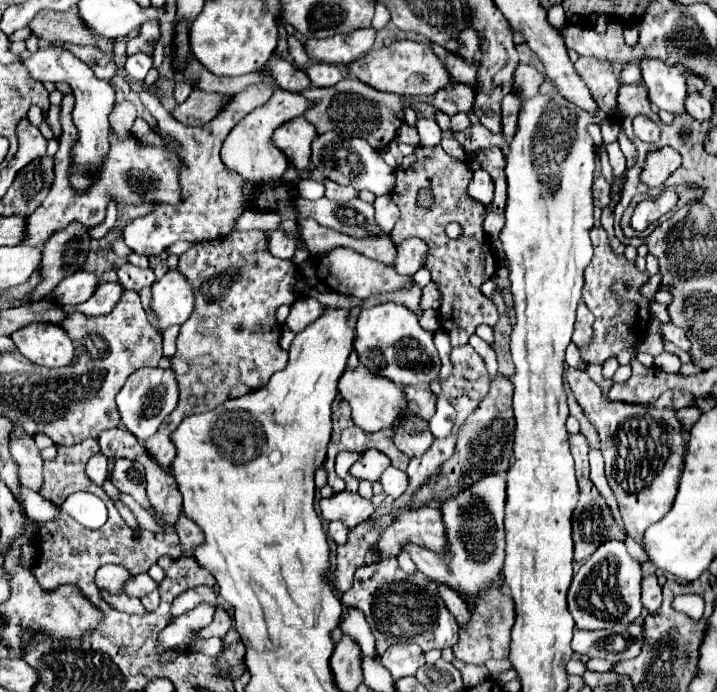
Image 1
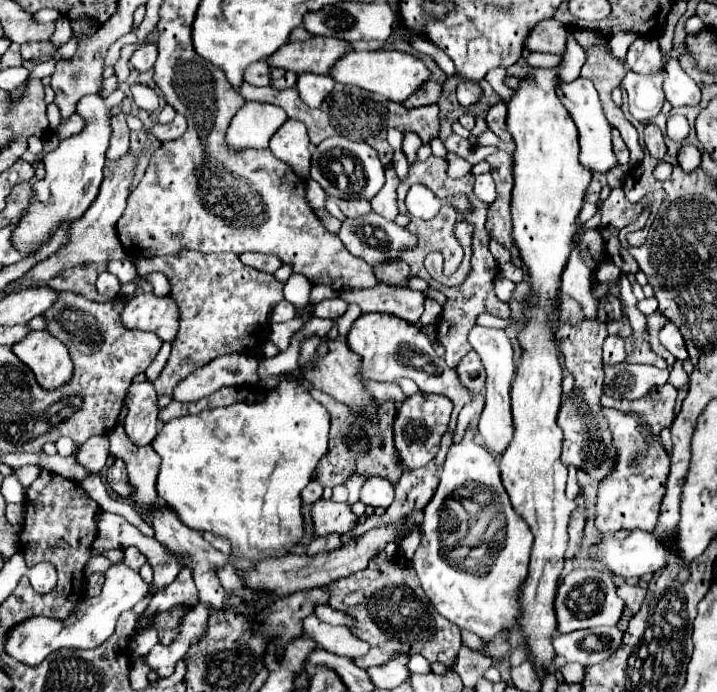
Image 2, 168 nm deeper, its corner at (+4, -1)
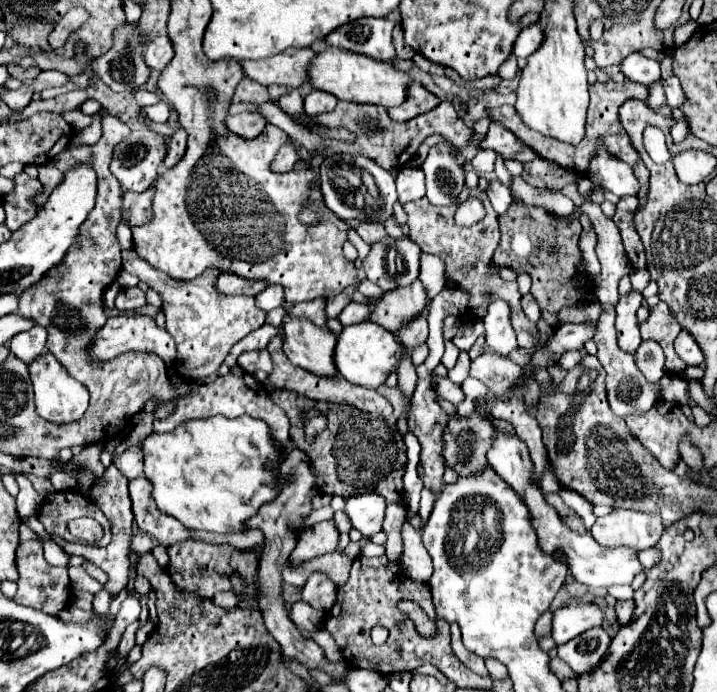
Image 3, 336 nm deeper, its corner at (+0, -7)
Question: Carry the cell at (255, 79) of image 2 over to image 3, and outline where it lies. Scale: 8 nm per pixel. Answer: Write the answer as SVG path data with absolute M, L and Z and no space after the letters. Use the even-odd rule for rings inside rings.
M242 79L234 97L232 97L232 103L254 103L254 105L262 105L268 101L268 91L264 85L260 83L254 83L250 79Z

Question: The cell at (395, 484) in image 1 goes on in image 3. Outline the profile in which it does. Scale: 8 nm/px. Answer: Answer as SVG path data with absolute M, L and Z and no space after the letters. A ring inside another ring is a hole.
M378 493L356 495L346 501L346 515L350 525L362 533L362 537L372 537L382 529L386 501Z

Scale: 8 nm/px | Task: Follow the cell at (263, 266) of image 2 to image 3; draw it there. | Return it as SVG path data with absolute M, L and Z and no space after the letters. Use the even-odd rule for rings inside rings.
M222 273L216 279L216 291L220 291L222 295L250 295L250 297L254 297L264 287L266 287L264 281L248 281L248 279L236 277L236 275L228 275L228 273Z

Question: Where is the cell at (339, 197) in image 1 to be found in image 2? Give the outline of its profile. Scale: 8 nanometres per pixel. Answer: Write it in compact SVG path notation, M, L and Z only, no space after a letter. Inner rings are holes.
M340 201L340 209L348 217L360 217L370 211L370 201Z

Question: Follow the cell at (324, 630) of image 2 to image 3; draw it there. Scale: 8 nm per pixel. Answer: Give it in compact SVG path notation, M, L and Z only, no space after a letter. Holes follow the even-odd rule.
M298 601L292 605L290 609L290 619L294 621L294 625L304 631L304 633L312 633L318 629L318 621L322 621L322 613L316 611L314 607L310 607L304 601Z

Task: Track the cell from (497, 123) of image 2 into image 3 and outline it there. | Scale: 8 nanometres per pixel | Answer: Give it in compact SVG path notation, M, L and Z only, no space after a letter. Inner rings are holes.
M500 123L490 125L484 141L480 141L478 147L492 149L498 155L502 155L504 159L516 159L520 163L528 163L528 161L536 159L536 151L532 151L528 145L520 143L520 139L516 139L516 135L512 131L508 131L506 127L502 127Z

